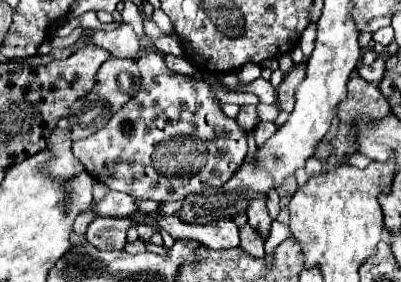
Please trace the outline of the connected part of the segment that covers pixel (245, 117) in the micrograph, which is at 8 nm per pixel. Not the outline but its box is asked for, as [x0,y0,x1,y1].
[237,105,257,133]

